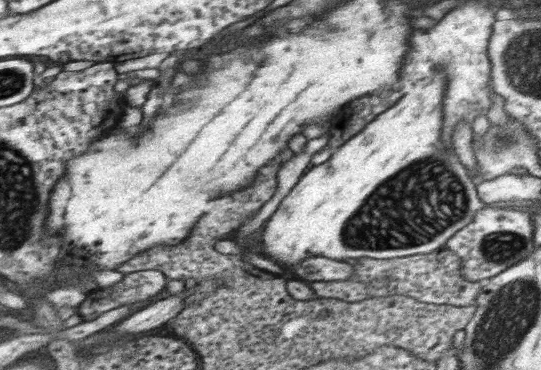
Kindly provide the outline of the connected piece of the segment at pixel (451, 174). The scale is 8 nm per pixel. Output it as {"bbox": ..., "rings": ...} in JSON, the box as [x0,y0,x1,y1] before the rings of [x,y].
{"bbox":[258,72,484,272],"rings":[[[442,72],[416,80],[394,108],[378,114],[378,120],[370,120],[322,164],[312,166],[302,174],[266,219],[258,254],[272,260],[283,272],[293,272],[294,266],[310,256],[326,256],[338,261],[345,258],[382,260],[425,255],[442,249],[454,234],[472,222],[474,214],[484,206],[458,158],[438,140],[442,90]]]}

